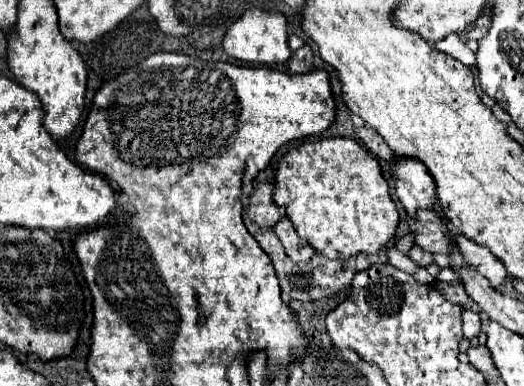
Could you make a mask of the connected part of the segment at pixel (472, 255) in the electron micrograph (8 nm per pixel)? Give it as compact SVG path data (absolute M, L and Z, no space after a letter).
M457 235L457 245L461 249L465 263L471 269L485 275L493 289L497 289L501 283L505 283L505 279L507 279L505 267L501 265L501 261L497 261L497 257L489 249L485 249L485 247L481 247L481 245L477 245L477 243L469 241L467 237L461 237L461 235Z

